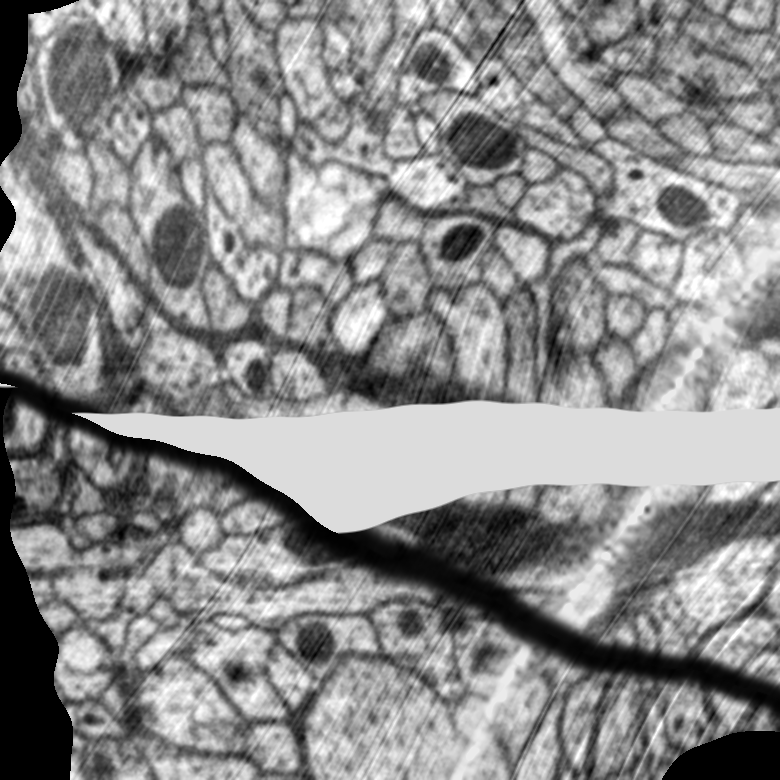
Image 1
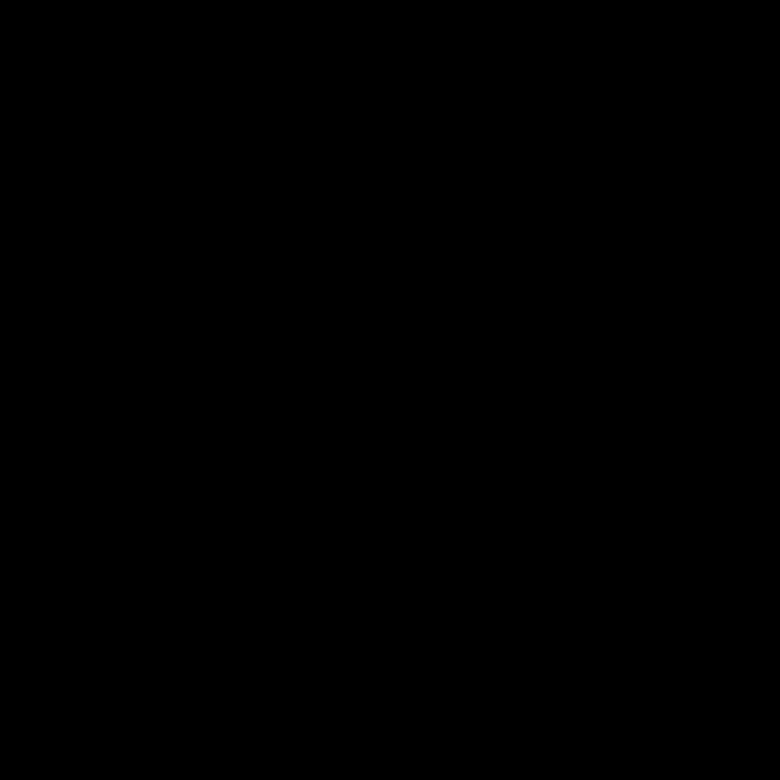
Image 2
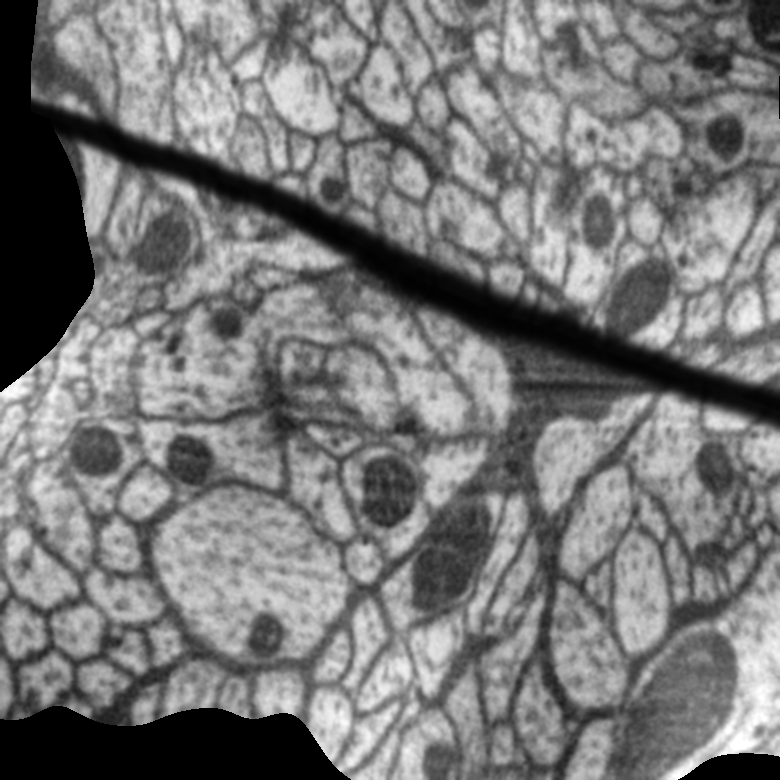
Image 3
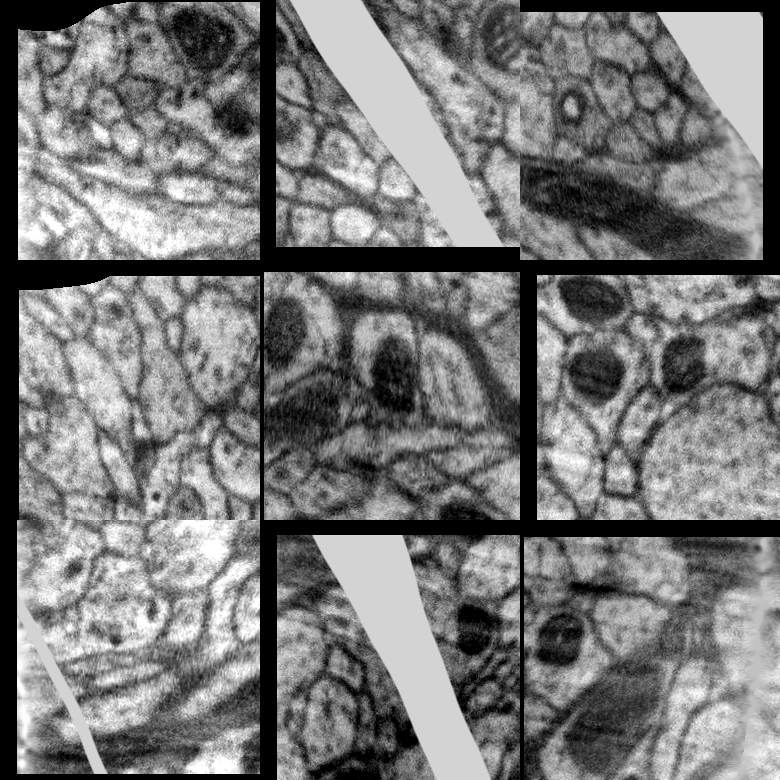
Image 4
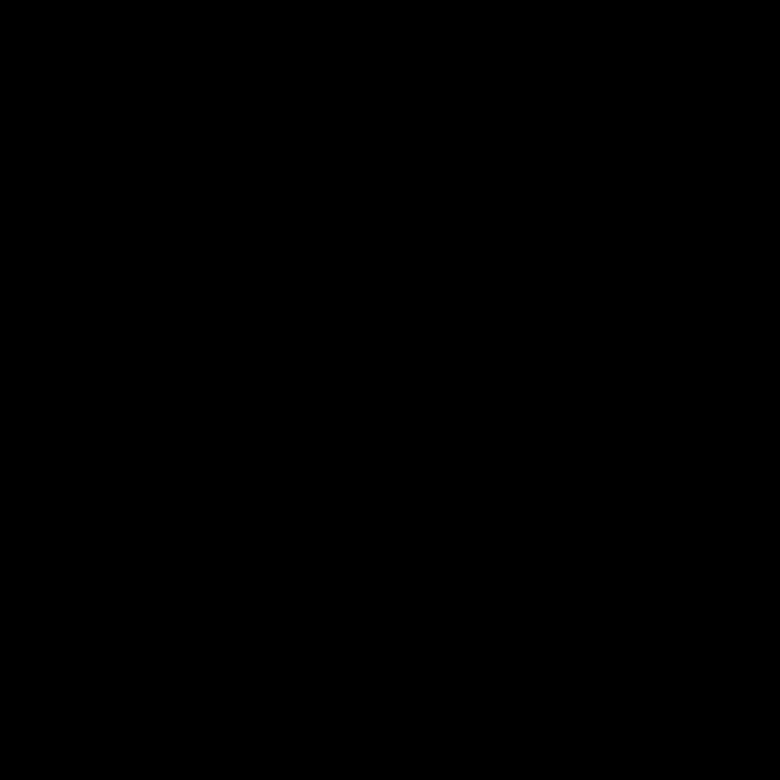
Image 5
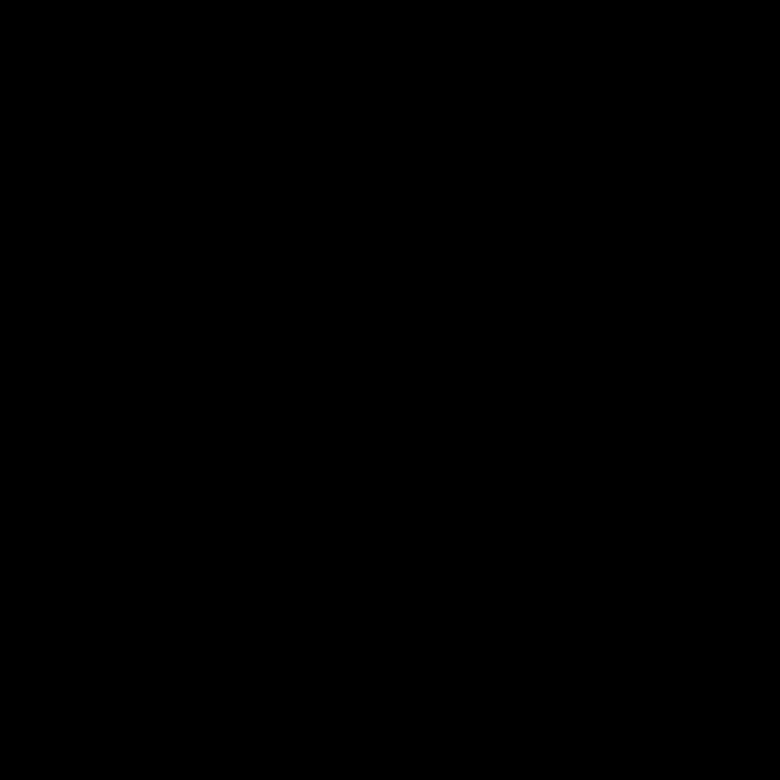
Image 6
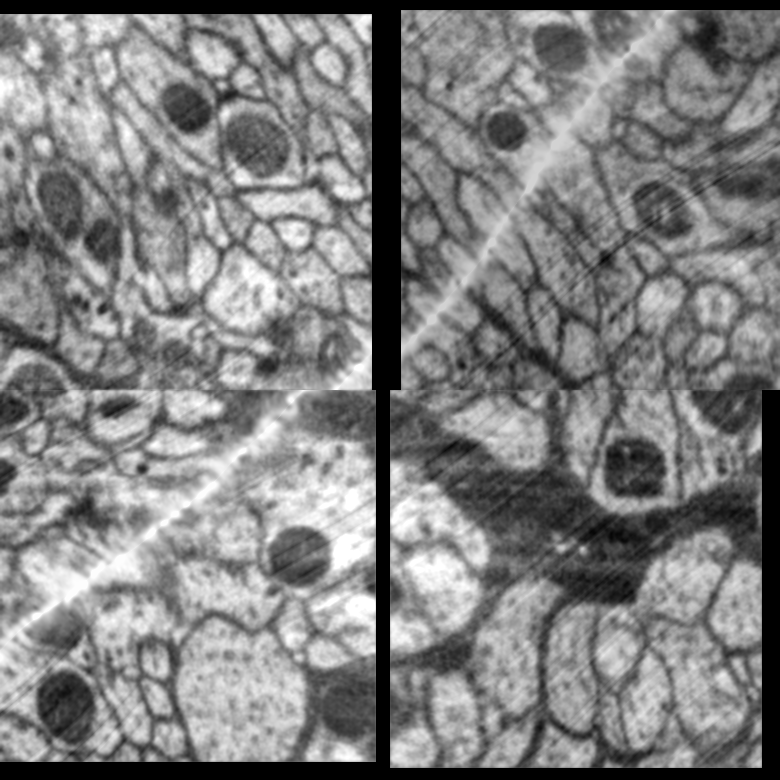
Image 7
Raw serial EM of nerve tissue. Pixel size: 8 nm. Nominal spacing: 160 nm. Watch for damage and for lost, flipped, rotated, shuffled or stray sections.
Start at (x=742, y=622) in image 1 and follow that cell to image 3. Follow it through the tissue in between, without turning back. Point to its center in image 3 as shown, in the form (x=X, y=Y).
(x=599, y=513)

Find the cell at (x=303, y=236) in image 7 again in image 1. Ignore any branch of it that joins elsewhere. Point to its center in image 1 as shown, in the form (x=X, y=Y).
(x=525, y=248)

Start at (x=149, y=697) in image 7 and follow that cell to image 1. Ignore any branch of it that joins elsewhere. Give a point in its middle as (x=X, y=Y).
(x=275, y=748)

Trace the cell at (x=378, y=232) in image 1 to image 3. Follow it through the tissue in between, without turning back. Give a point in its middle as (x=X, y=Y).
(x=354, y=123)

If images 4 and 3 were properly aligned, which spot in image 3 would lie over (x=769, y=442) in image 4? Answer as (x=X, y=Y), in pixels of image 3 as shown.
(x=314, y=554)

